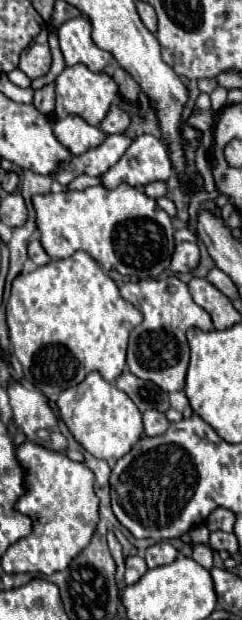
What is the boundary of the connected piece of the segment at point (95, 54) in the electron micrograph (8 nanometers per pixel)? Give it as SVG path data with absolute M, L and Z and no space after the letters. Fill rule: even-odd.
M75 17L59 27L59 45L67 65L83 63L93 73L101 73L111 59L109 51L99 49L91 39L91 23L87 17Z

